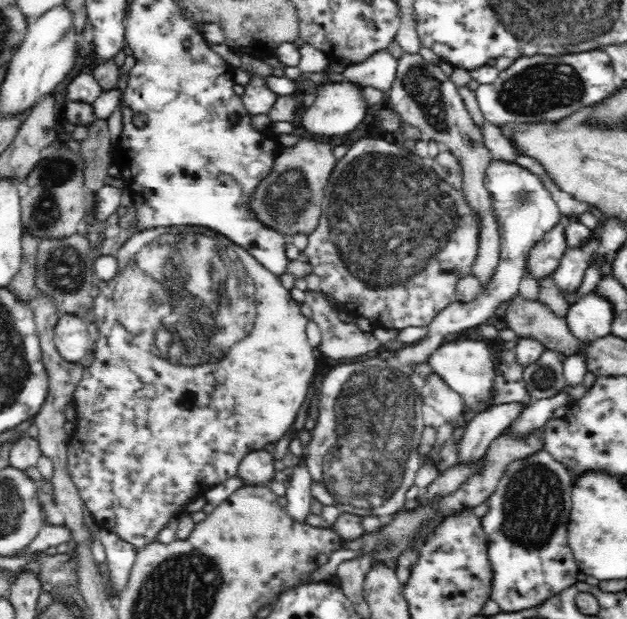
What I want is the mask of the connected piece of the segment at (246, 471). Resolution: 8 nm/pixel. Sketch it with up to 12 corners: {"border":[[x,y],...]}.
{"border":[[272,453],[245,455],[238,476],[244,485],[270,488],[283,501],[287,488],[274,481]]}

